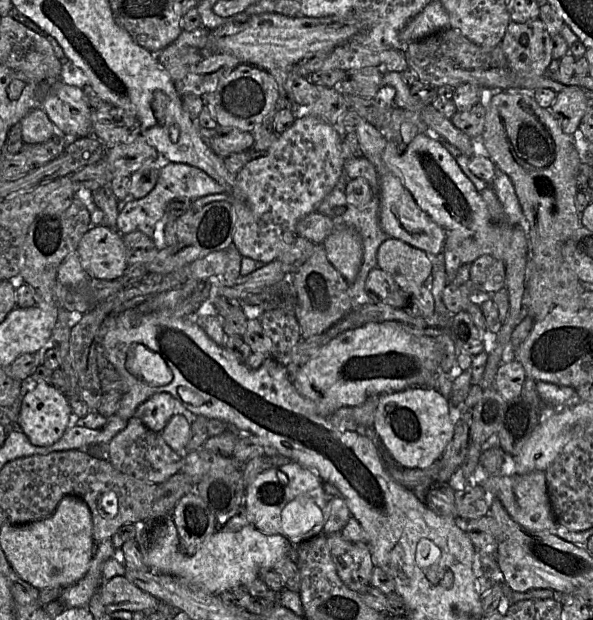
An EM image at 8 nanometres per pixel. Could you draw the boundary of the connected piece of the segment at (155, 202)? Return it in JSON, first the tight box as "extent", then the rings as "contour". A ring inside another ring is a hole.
{"extent":[115,163,225,248],"contour":[[[166,163],[159,171],[157,183],[153,190],[145,197],[135,200],[132,196],[130,202],[121,210],[115,229],[121,234],[140,231],[151,237],[156,247],[166,248],[165,226],[166,209],[168,204],[176,198],[187,197],[191,200],[209,195],[225,193],[225,187],[201,169],[184,163]]]}

